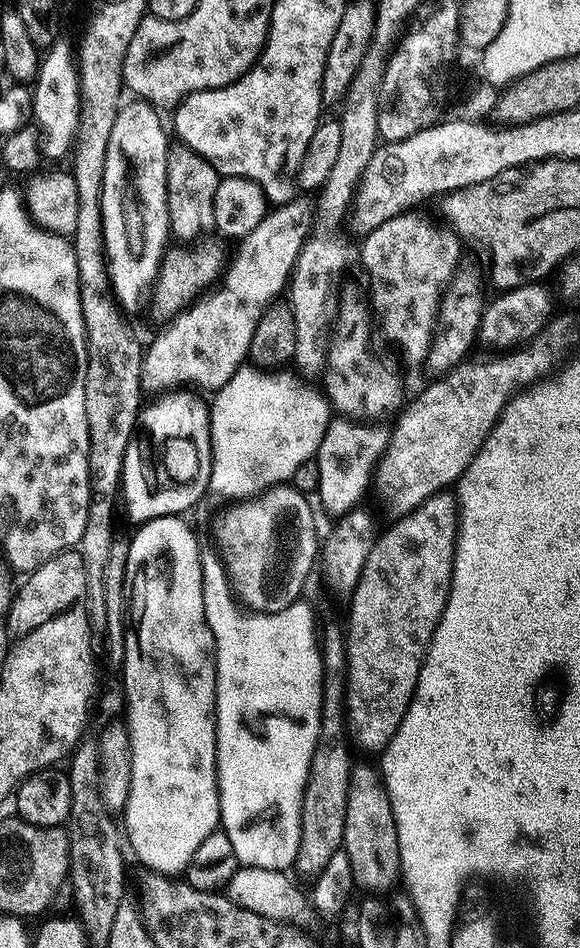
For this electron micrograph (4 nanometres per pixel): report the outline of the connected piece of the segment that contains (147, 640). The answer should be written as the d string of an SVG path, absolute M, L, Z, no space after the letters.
M159 516L153 520L147 519L139 525L140 528L136 532L136 536L131 537L131 544L129 546L128 563L134 569L140 568L140 592L144 595L144 609L140 612L140 644L134 644L134 642L128 642L125 646L124 661L122 663L122 670L124 670L124 684L122 683L122 691L124 696L124 705L126 713L128 712L128 729L126 729L126 735L128 737L128 757L131 759L130 770L130 782L128 783L128 800L124 803L122 809L122 817L124 816L124 828L128 831L128 844L132 847L132 852L141 860L145 865L145 869L159 872L161 874L172 874L168 872L180 872L183 873L187 869L188 863L194 858L194 850L198 850L198 846L203 840L211 834L211 832L217 831L220 824L220 790L216 786L216 637L214 635L213 625L208 625L206 615L206 609L203 606L203 570L201 568L201 541L198 539L197 533L187 528L183 524L183 519L180 516Z

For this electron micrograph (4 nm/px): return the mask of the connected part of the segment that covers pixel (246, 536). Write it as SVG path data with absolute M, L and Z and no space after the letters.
M279 486L273 493L273 496L264 496L263 502L257 504L248 504L246 510L233 510L224 515L224 520L220 520L216 524L216 536L218 543L224 547L224 553L219 556L221 563L224 564L225 574L228 581L232 585L233 590L237 592L239 600L248 600L249 606L262 609L265 614L270 612L281 612L286 606L297 603L301 599L300 591L304 588L304 583L308 580L308 575L312 572L312 564L318 560L318 540L316 544L316 524L312 521L312 508L308 505L309 497L305 493L300 492L297 488L291 486Z

